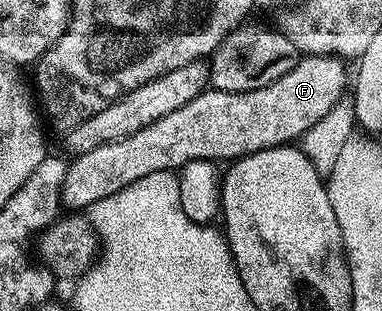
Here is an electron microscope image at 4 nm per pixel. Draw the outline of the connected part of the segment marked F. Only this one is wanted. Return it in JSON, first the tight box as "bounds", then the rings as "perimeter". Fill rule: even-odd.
{"bounds":[61,55,351,211],"perimeter":[[[305,55],[295,63],[295,67],[291,67],[291,71],[287,71],[287,75],[279,75],[275,83],[267,83],[267,87],[259,87],[255,91],[232,93],[212,87],[206,88],[204,93],[195,95],[195,99],[191,99],[189,103],[182,105],[176,111],[171,111],[170,115],[161,116],[155,123],[148,124],[135,135],[124,137],[123,140],[99,144],[91,151],[78,154],[73,159],[74,162],[71,161],[66,168],[61,187],[62,204],[68,210],[83,211],[92,208],[99,199],[109,198],[136,179],[154,174],[155,171],[175,171],[187,163],[199,163],[199,161],[232,163],[237,158],[245,157],[255,151],[296,142],[346,96],[351,73],[350,70],[349,73],[345,70],[345,65],[346,62],[338,56]]]}

